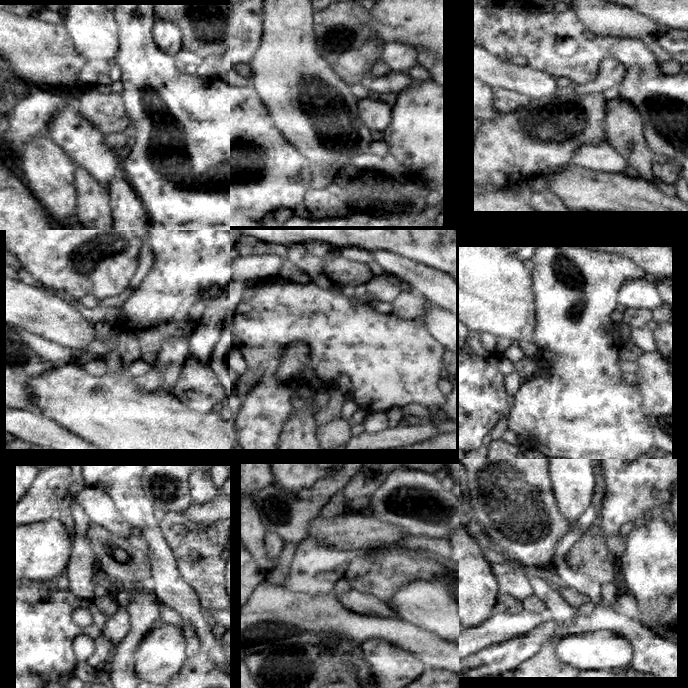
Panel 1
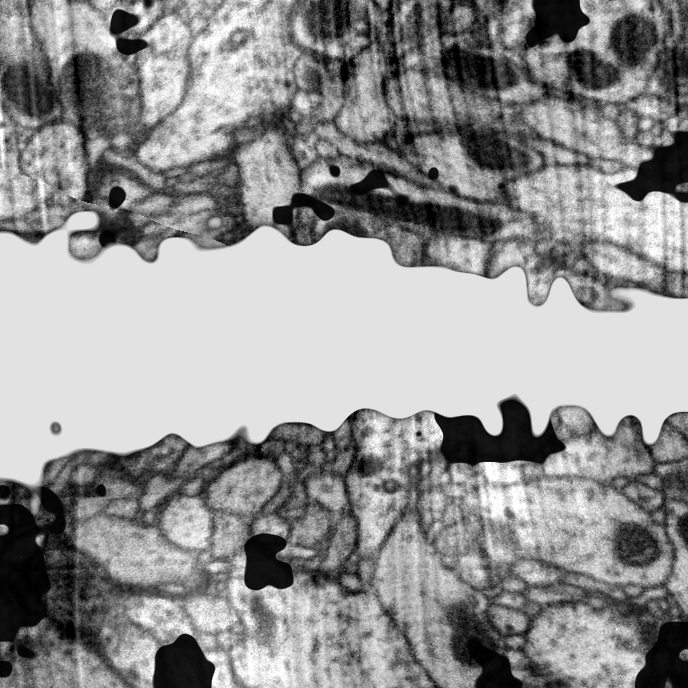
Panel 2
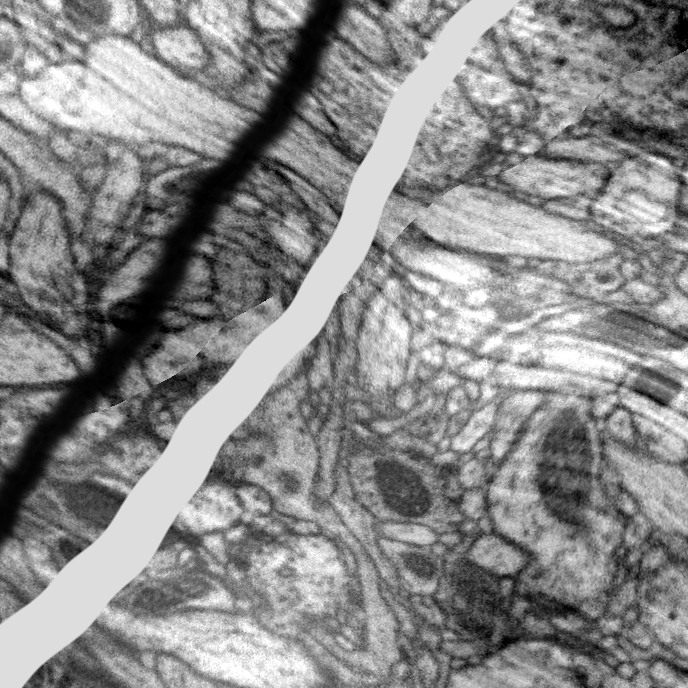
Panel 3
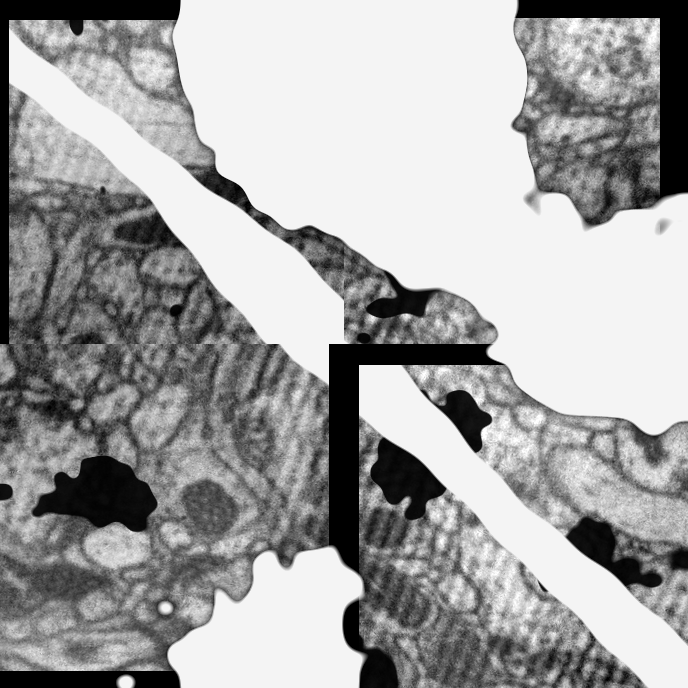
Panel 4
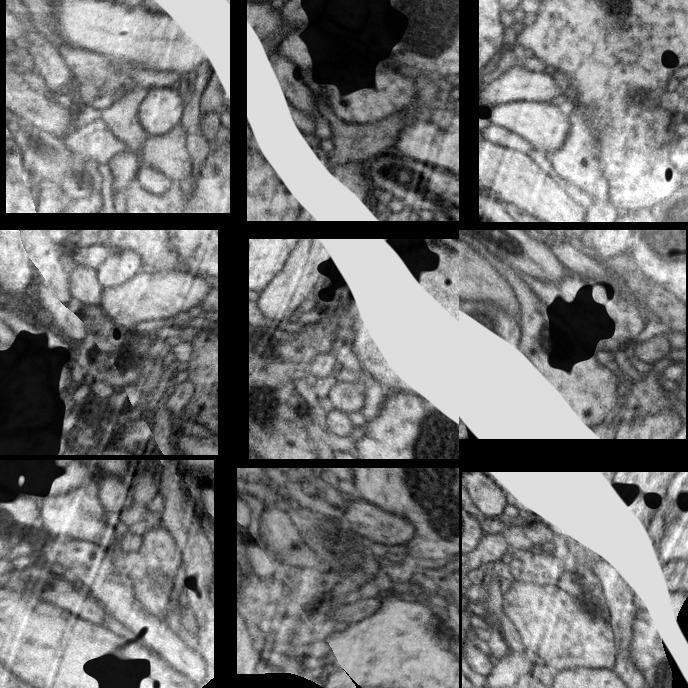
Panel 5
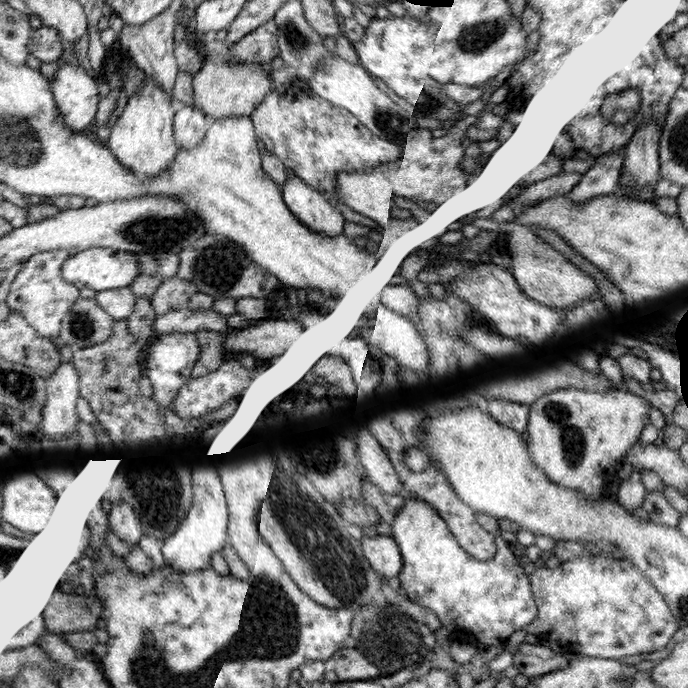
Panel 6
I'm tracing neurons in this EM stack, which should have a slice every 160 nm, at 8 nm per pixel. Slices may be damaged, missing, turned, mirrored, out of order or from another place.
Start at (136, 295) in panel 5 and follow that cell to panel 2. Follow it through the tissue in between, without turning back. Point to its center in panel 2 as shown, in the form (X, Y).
(245, 487)

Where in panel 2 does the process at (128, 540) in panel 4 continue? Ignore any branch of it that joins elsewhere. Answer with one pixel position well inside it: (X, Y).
(185, 519)

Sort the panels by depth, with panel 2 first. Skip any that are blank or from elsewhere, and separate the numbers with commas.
2, 1, 6, 4, 3, 5

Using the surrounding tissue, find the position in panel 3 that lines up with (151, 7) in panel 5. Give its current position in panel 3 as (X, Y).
(219, 100)

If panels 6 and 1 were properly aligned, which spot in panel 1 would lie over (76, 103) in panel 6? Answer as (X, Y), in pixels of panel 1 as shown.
(584, 484)

